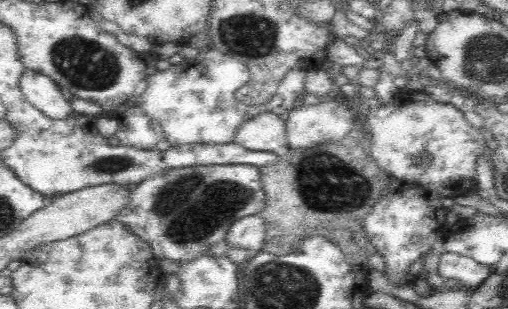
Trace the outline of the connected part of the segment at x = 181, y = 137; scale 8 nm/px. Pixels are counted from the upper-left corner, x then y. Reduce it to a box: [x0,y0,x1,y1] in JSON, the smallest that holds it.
[136,49,307,146]

